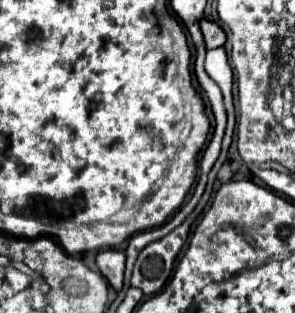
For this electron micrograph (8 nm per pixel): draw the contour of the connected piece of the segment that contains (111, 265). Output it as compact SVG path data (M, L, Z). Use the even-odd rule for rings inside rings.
M101 251L97 255L97 267L101 275L107 279L107 283L115 289L121 291L123 287L123 271L125 271L125 253L123 251Z

